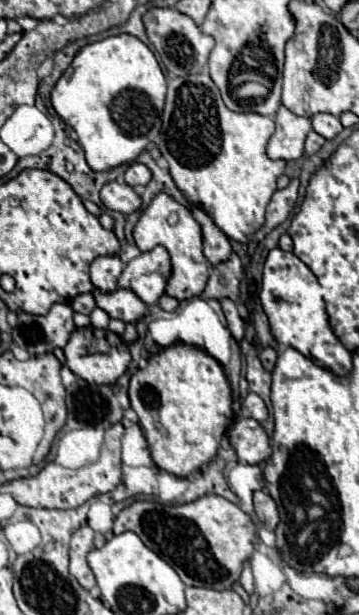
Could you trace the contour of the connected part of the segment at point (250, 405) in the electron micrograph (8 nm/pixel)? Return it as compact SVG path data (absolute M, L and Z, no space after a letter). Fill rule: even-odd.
M249 392L247 398L243 400L243 408L241 408L241 416L251 416L257 422L263 422L267 418L267 406L263 402L261 396L257 396L255 392Z

